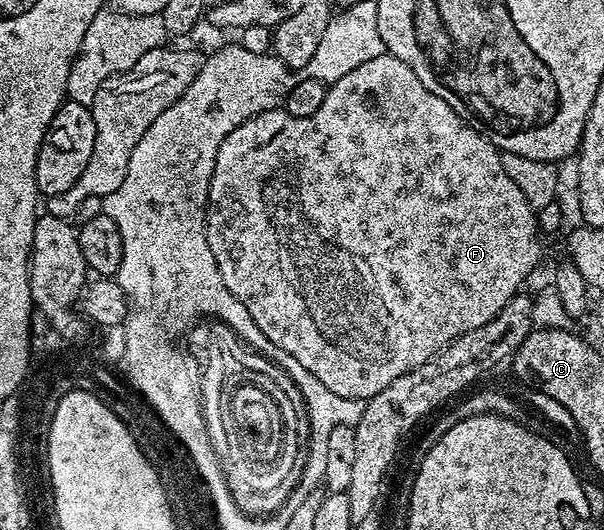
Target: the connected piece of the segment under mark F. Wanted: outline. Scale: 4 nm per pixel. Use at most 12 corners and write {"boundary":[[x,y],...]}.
{"boundary":[[383,52],[229,131],[221,279],[370,401],[524,288],[536,210]]}

